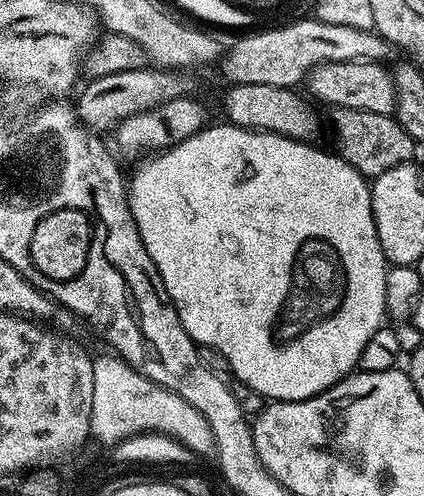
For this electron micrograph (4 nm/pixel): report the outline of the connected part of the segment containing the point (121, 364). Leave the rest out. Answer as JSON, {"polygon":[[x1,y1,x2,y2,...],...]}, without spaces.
{"polygon":[[114,354,108,356,95,356,93,360,93,387,95,391,95,431,105,440,116,440,119,436,126,435,127,432,138,431,142,428,163,428,163,431,174,432,180,439,186,439,195,448,204,449,210,444,210,433,207,427,210,426,205,417,196,408,189,406,185,398,173,394,168,388,162,388,159,384,153,383,149,378,145,378,131,368,125,361,119,359]]}

